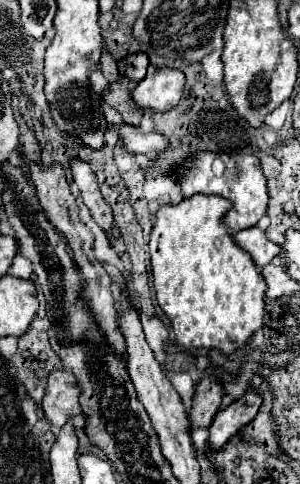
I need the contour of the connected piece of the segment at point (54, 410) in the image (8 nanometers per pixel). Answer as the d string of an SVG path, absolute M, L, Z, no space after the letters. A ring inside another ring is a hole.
M54 369L48 375L48 387L42 401L42 409L52 427L60 429L74 417L86 417L82 415L82 407L78 403L80 391L82 389L78 389L78 381L72 373Z

